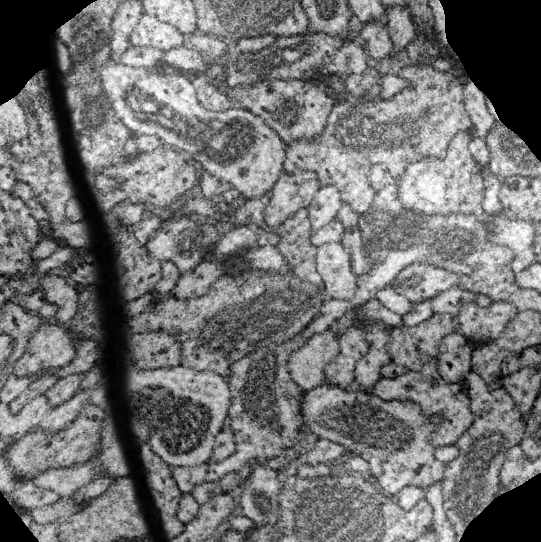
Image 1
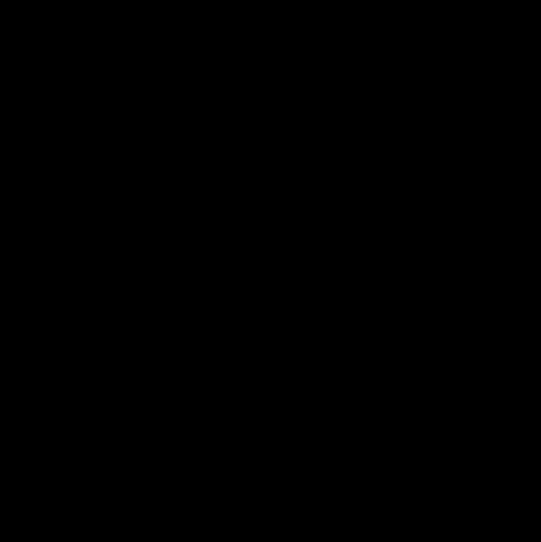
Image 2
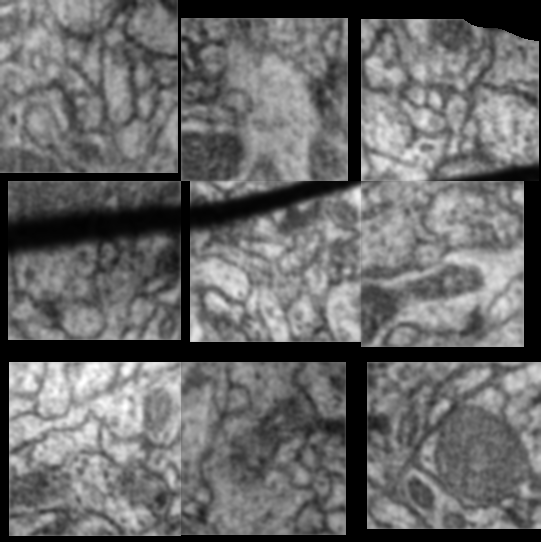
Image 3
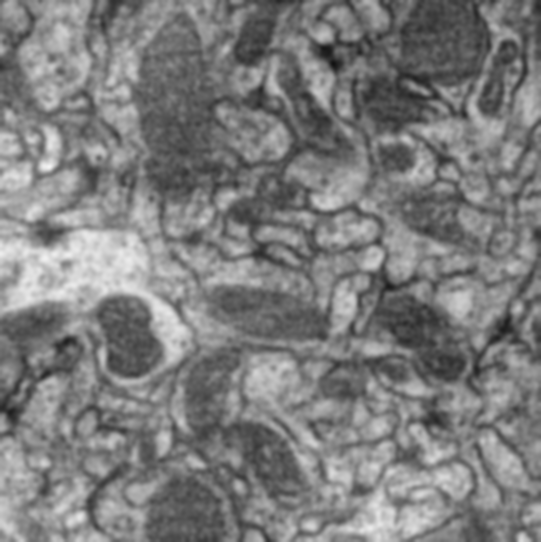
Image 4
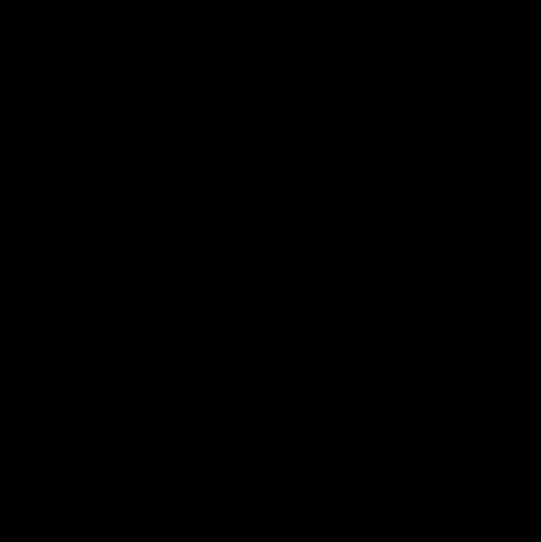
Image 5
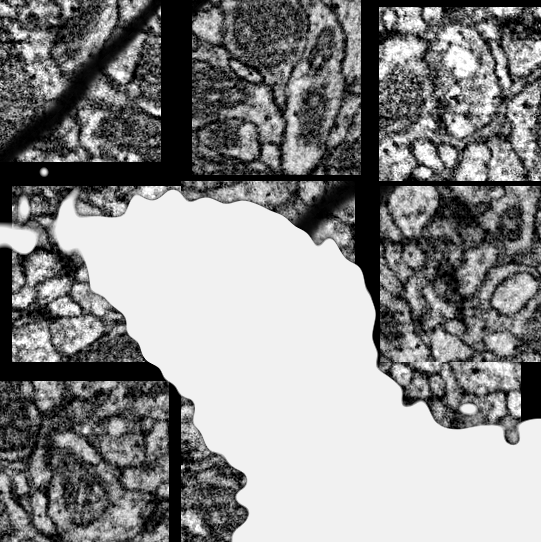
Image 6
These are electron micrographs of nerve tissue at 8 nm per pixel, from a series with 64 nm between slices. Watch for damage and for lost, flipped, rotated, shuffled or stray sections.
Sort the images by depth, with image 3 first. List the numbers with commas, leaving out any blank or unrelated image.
3, 1, 4, 6

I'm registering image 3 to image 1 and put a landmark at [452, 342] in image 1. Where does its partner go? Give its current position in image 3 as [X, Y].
[90, 328]

